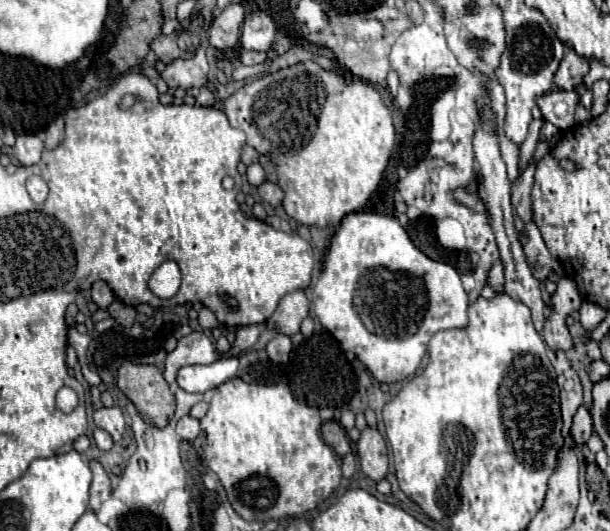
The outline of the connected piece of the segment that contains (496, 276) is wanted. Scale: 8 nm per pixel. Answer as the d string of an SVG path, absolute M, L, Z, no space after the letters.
M497 259L497 261L493 263L493 267L491 267L491 273L489 273L489 285L491 285L497 293L503 293L503 271L505 271L503 261Z

